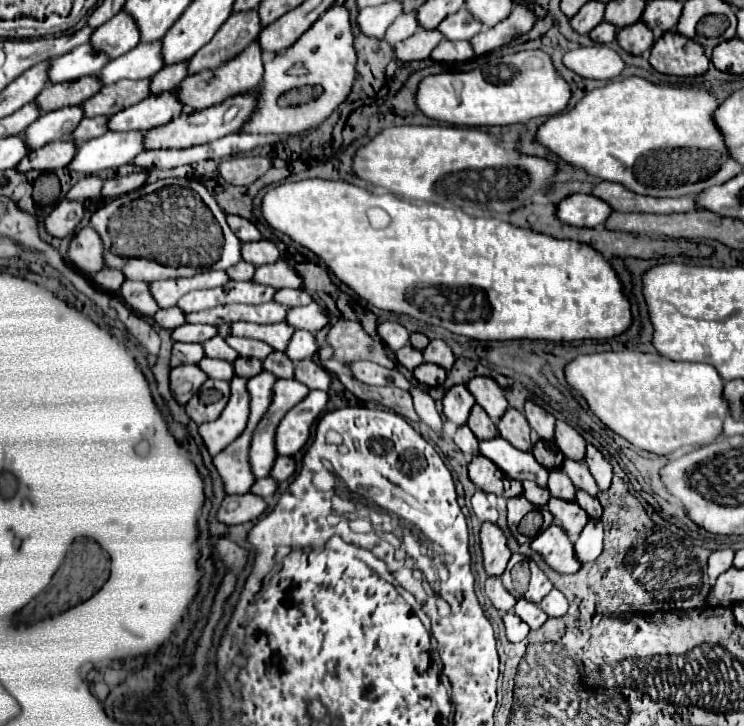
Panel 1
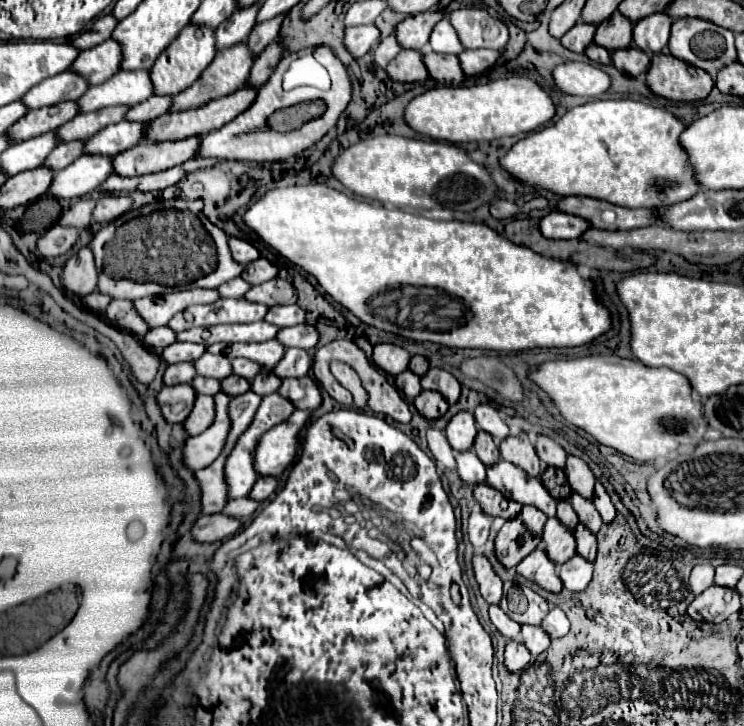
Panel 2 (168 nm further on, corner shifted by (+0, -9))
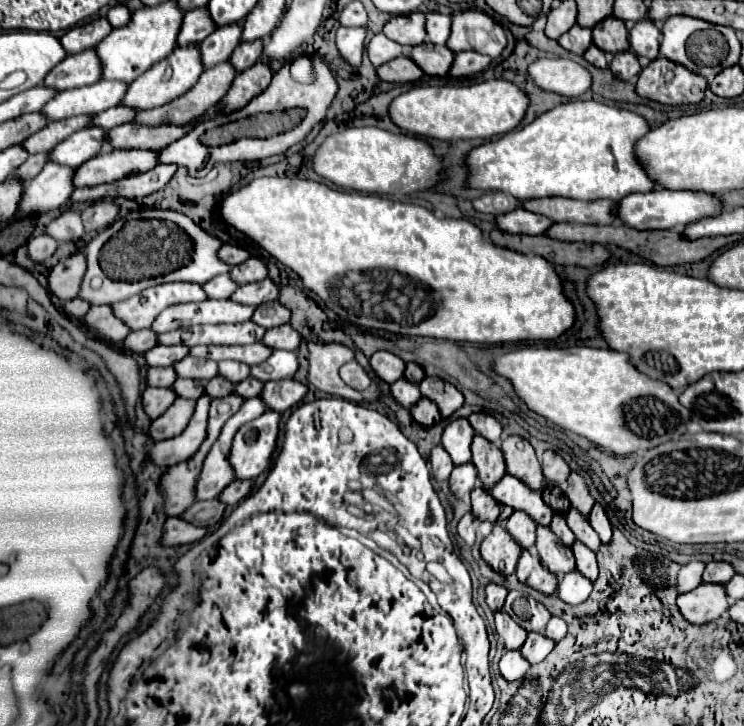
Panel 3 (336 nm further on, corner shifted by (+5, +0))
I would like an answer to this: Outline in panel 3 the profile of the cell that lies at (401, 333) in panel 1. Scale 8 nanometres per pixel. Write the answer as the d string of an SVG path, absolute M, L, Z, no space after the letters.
M375 352L369 362L371 362L371 370L375 372L375 376L385 384L393 384L401 380L405 372L405 362L391 352Z

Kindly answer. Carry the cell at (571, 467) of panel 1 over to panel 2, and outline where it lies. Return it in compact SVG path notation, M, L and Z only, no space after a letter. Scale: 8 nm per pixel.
M574 491L572 497L570 497L570 503L572 503L574 511L578 513L580 521L586 523L586 525L590 527L590 531L598 533L598 529L600 529L600 525L602 525L602 517L600 517L600 513L596 511L592 499L586 499L586 497L582 497L582 495L578 495L578 493Z

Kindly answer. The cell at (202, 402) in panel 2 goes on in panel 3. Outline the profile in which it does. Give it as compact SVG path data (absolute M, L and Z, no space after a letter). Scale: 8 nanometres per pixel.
M177 398L161 418L151 422L151 426L147 430L149 438L153 442L159 442L159 440L167 440L167 438L181 434L185 430L185 426L189 424L189 418L193 414L193 406L195 406L195 400Z

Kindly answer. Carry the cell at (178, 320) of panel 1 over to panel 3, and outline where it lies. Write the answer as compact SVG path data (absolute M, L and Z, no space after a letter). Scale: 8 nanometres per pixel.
M139 330L139 332L131 332L125 340L123 340L123 350L129 354L145 354L147 350L151 350L153 346L157 346L157 336L151 330Z

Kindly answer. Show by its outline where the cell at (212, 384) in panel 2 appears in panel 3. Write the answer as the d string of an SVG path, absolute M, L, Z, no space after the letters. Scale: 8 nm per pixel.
M177 378L175 384L173 384L173 392L179 398L197 400L205 392L205 384L203 382L197 382L197 380L189 380L189 378Z

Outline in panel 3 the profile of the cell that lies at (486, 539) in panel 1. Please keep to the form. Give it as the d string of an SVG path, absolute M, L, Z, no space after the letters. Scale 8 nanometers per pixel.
M487 584L487 604L493 612L499 612L505 604L505 598L507 598L507 588L503 586L497 586L497 584Z

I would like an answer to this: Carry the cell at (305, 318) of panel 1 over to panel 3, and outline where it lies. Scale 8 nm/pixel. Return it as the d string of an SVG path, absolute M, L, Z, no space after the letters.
M285 324L285 326L277 326L277 328L269 330L265 334L263 342L271 350L291 350L291 352L295 352L299 348L301 336L289 324Z

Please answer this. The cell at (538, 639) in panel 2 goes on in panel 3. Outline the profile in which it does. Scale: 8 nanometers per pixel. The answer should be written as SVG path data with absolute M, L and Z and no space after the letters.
M529 634L521 648L521 654L529 664L539 664L549 656L553 646L555 646L555 642L549 642L549 638L545 638L545 634Z

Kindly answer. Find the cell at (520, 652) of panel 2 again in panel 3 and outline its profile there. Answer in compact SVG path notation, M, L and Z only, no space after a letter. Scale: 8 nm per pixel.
M511 650L511 652L503 654L503 658L499 662L499 670L507 682L517 682L517 680L525 678L525 674L529 670L529 662L525 662L521 658L519 650Z

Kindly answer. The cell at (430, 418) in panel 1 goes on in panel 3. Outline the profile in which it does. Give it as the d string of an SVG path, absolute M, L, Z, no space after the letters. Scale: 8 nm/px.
M435 446L433 450L431 450L431 470L433 470L433 478L437 480L437 482L445 482L445 480L449 480L449 474L451 474L451 470L453 470L453 462L451 462L451 458L449 458L449 454L441 448L441 446Z

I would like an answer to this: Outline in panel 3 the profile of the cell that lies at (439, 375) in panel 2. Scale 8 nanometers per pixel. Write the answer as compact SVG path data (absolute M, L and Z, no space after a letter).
M427 376L421 382L421 396L429 398L441 412L443 418L449 418L455 410L459 410L463 406L463 394L449 382L441 380L441 378L431 378Z

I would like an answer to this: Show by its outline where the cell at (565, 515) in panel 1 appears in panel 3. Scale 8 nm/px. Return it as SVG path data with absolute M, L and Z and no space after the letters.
M537 526L537 552L541 558L541 564L555 574L559 580L575 570L575 558L571 548L561 546L561 542L557 542L557 536L545 528L545 526Z

